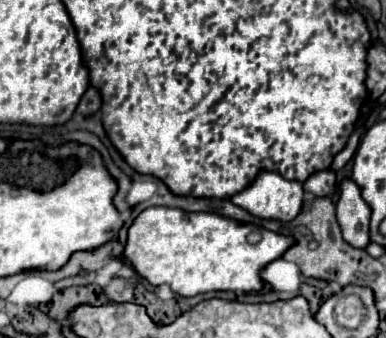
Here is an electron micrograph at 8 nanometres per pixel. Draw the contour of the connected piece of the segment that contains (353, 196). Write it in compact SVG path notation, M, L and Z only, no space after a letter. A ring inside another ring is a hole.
M342 180L340 184L336 216L344 240L364 250L370 244L370 206L362 200L360 188L352 180Z

